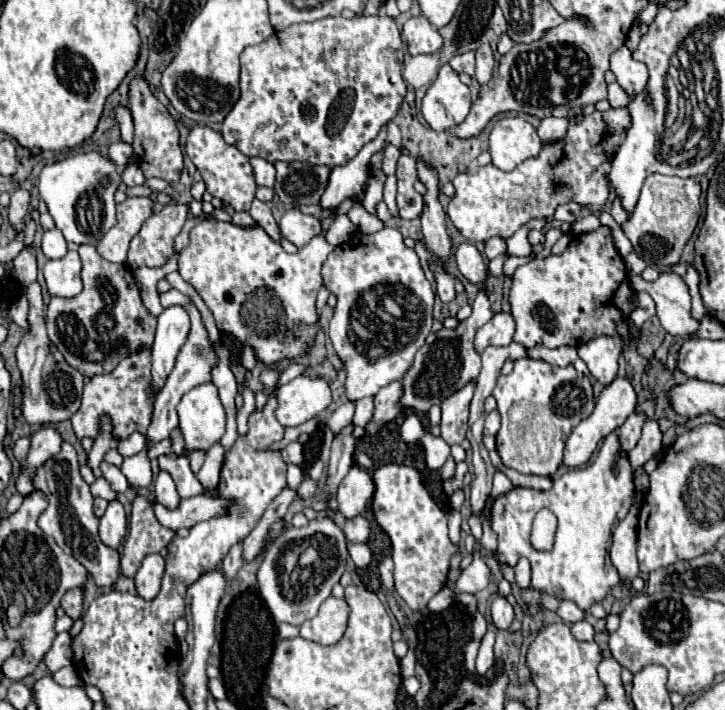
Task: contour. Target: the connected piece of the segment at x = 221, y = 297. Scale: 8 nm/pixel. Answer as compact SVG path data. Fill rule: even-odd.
M200 221L188 233L188 237L190 243L180 253L178 273L198 291L222 333L234 335L240 345L248 343L254 349L256 359L266 367L274 367L284 359L300 359L310 351L316 341L316 333L320 331L320 317L316 311L316 293L322 285L320 271L328 253L332 251L332 245L328 245L324 237L314 237L308 247L302 247L292 255L272 241L260 225L238 227L234 223Z

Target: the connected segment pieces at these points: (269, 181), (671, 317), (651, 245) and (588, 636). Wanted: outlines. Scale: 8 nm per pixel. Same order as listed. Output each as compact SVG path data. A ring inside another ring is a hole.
M254 157L250 163L252 163L252 167L254 167L256 183L258 183L258 185L264 185L264 187L274 187L274 177L276 177L274 165L268 163L266 159L258 159L258 157Z
M664 271L652 283L644 281L640 275L634 275L630 277L630 283L634 291L644 289L652 295L652 299L656 301L656 315L670 335L682 339L686 335L692 337L692 333L696 333L698 321L690 315L688 285L678 273Z
M652 173L640 193L640 199L622 223L624 235L630 239L636 255L654 267L672 267L680 261L686 241L692 237L700 217L700 185L694 179L668 177Z
M588 621L572 623L570 631L572 631L572 635L574 635L578 641L592 641L592 639L594 639L594 627L592 627Z

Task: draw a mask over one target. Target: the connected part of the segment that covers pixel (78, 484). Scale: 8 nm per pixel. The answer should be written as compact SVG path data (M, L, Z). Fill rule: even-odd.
M63 442L60 453L42 465L42 469L34 477L34 487L46 493L50 501L50 505L38 519L38 527L46 535L54 537L56 543L68 555L76 557L94 577L98 587L114 585L120 575L120 557L118 557L118 551L104 545L98 535L98 517L94 515L94 497L90 493L88 483L80 477L76 451L70 443Z

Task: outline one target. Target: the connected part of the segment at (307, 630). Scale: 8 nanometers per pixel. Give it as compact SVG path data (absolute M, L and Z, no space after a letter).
M330 595L322 605L316 617L300 625L300 637L316 641L320 645L334 645L344 635L348 623L348 605L344 599Z

